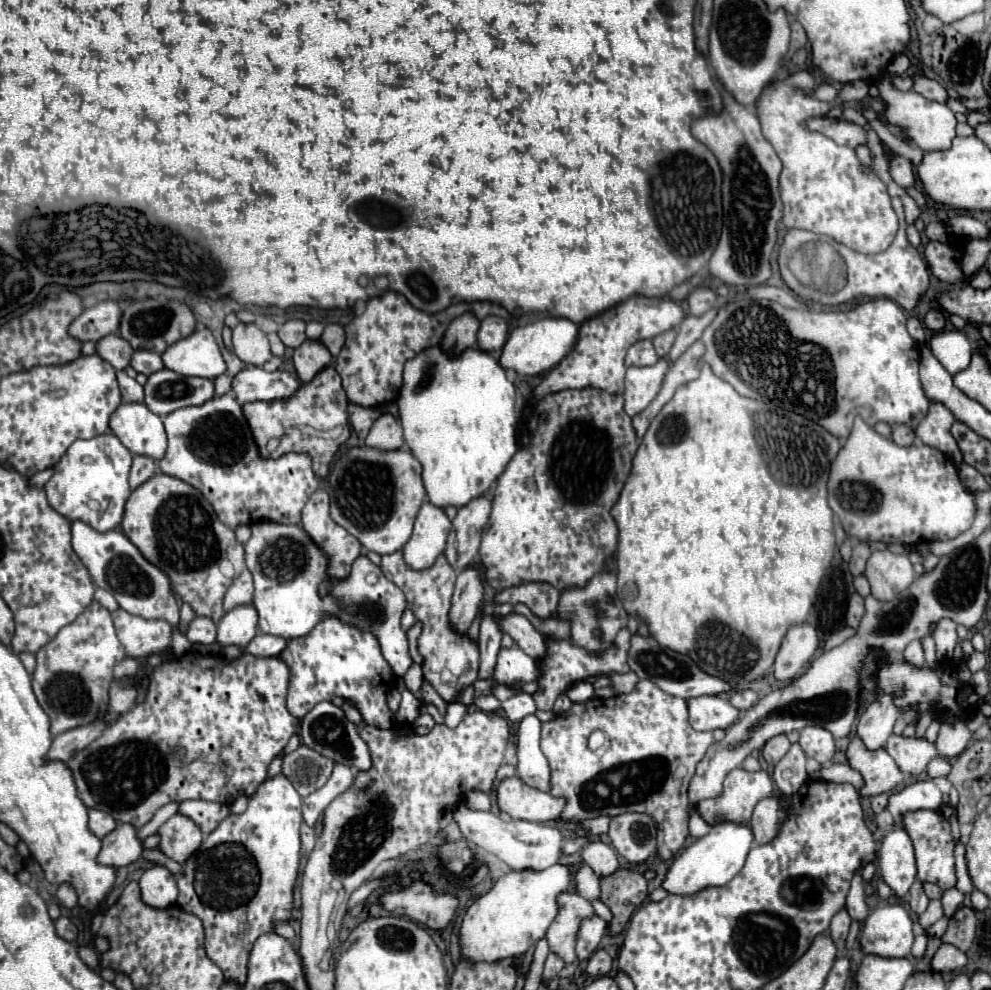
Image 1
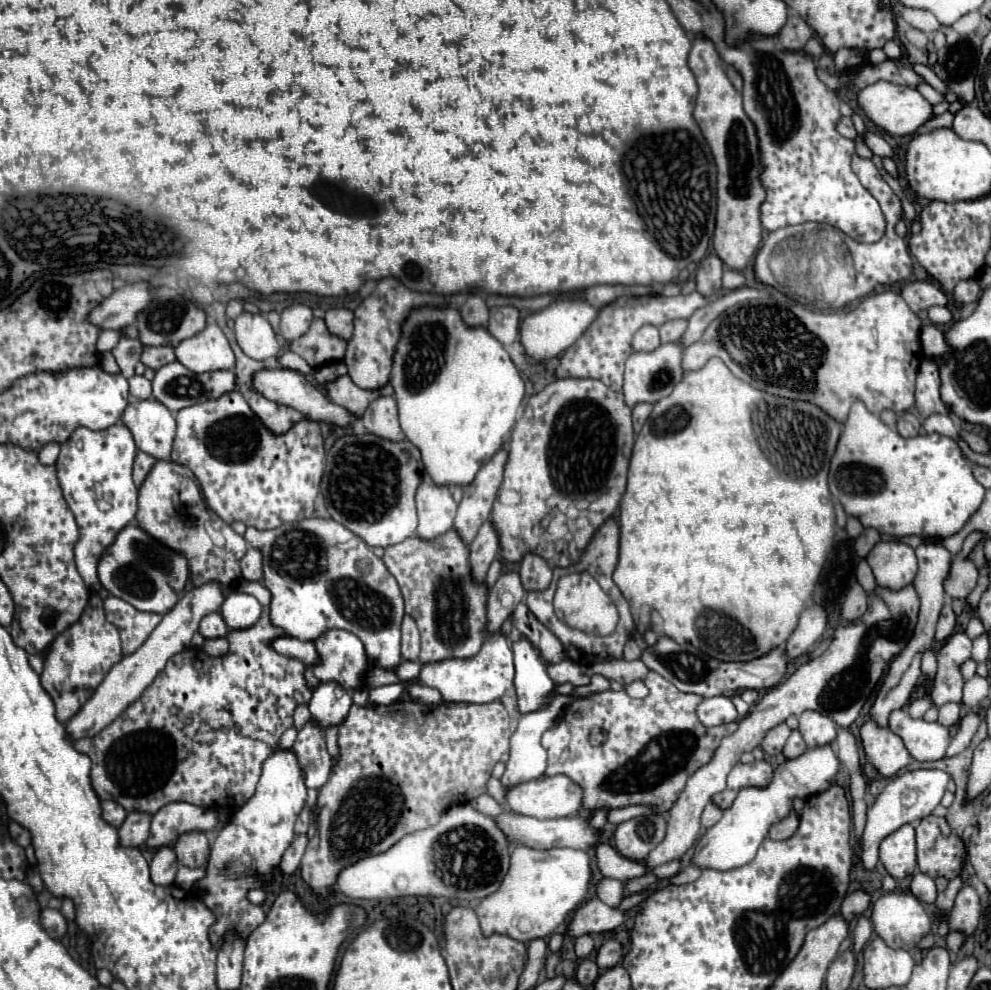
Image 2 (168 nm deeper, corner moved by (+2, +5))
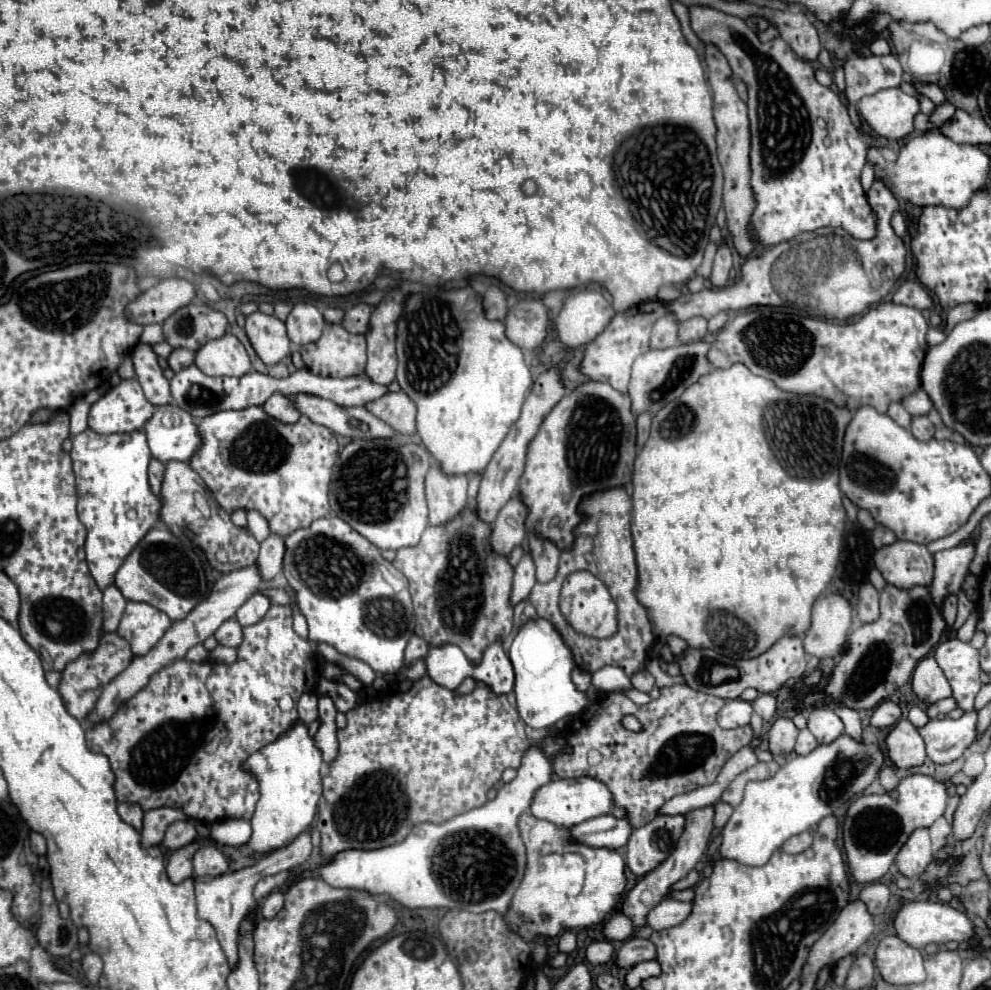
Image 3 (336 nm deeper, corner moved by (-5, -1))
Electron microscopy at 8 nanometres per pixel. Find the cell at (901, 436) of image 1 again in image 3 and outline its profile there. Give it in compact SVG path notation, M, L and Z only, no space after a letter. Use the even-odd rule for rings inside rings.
M913 417L911 421L911 433L915 439L919 441L929 441L933 437L935 427L931 425L931 421L927 417Z

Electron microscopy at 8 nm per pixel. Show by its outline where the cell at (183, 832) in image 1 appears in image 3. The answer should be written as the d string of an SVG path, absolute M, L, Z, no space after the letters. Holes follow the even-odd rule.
M215 845L197 849L197 853L193 855L193 871L197 871L195 877L217 877L227 873L227 869L229 863L225 855L219 851L219 847Z

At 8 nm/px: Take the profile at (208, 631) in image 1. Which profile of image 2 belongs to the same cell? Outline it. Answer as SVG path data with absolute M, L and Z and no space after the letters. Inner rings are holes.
M210 613L210 615L206 615L206 617L200 621L200 633L202 633L206 639L226 637L228 625L224 623L224 619L222 619L220 613Z

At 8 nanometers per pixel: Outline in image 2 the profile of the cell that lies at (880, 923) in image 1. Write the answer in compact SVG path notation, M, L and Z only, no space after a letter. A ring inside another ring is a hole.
M886 893L872 905L872 927L876 935L894 949L914 949L920 939L932 931L932 923L934 919L912 893Z

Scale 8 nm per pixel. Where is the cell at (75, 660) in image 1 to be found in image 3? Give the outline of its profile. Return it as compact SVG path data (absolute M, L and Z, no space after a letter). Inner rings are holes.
M103 633L101 639L99 639L99 645L95 651L89 651L89 653L81 653L75 661L71 661L65 671L61 673L61 683L59 683L59 695L67 707L67 711L79 719L79 721L85 721L89 711L95 707L103 687L115 679L133 659L133 651L131 651L131 645L127 639L123 639L121 635L117 633Z

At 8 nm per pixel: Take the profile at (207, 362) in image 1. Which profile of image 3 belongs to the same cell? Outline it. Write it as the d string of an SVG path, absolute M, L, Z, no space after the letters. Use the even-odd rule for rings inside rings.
M225 333L221 339L213 339L199 347L195 353L195 365L205 375L245 375L251 371L251 361L245 347L231 333Z

